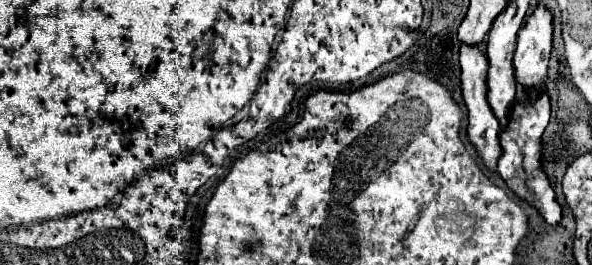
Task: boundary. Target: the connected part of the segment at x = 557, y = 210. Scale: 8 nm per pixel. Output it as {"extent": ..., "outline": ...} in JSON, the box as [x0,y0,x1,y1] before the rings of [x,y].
{"extent":[499,95,561,227],"outline":[[[539,95],[531,101],[519,101],[511,109],[509,125],[505,131],[501,131],[501,147],[503,147],[503,157],[499,159],[499,175],[507,183],[507,187],[521,197],[525,203],[533,205],[543,221],[551,227],[559,225],[561,221],[561,205],[555,199],[555,191],[549,185],[547,173],[541,165],[541,135],[549,123],[549,97]]]}

